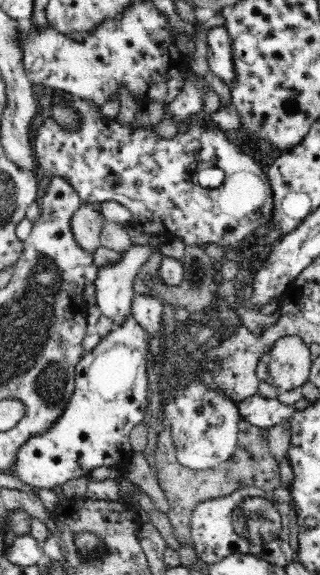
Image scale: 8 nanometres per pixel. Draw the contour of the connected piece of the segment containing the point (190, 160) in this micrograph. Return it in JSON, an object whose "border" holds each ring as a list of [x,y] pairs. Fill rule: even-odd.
{"border":[[[72,100],[69,103],[71,107],[75,107],[79,113],[81,113],[81,117],[83,117],[83,126],[81,130],[77,132],[66,132],[66,130],[62,130],[58,125],[58,122],[52,118],[52,116],[46,119],[40,129],[38,129],[38,135],[36,135],[36,140],[34,143],[35,149],[35,157],[37,158],[38,167],[42,167],[46,174],[51,174],[55,176],[63,177],[69,181],[69,184],[74,187],[76,193],[81,197],[81,201],[83,203],[102,203],[102,201],[117,201],[120,205],[127,207],[131,211],[131,223],[137,226],[142,233],[150,234],[150,236],[155,236],[159,239],[165,238],[178,238],[182,240],[184,243],[190,243],[190,245],[199,245],[200,243],[206,243],[206,241],[213,241],[218,245],[221,245],[226,250],[233,249],[237,247],[240,240],[250,239],[255,231],[258,230],[258,227],[261,225],[265,225],[271,221],[272,218],[272,188],[270,188],[270,184],[268,183],[268,178],[265,174],[265,168],[258,162],[255,161],[254,157],[250,156],[248,152],[242,150],[242,146],[238,144],[236,141],[236,137],[234,133],[228,133],[220,128],[216,129],[216,126],[209,124],[207,127],[202,127],[202,125],[198,125],[198,123],[194,123],[194,125],[190,126],[187,131],[184,133],[178,133],[178,135],[172,140],[164,140],[158,138],[153,129],[138,129],[133,124],[121,125],[116,122],[114,119],[106,118],[100,112],[100,109],[96,108],[94,104],[89,103],[88,101],[82,100]],[[192,139],[196,139],[198,143],[200,143],[200,151],[196,153],[196,149],[190,149],[190,143],[192,143]],[[216,166],[218,169],[222,169],[224,171],[224,182],[220,185],[219,188],[204,188],[200,186],[198,183],[198,171],[200,171],[201,167],[210,167]]]}

